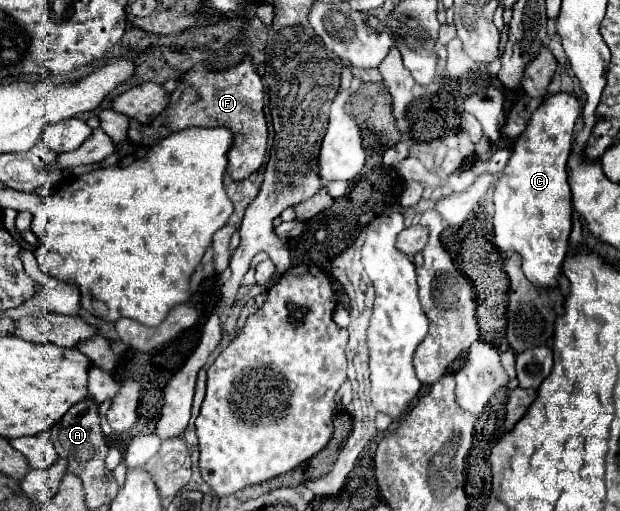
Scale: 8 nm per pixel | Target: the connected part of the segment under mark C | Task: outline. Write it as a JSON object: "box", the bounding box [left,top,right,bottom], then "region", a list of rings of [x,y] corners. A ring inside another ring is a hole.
{"box":[493,94,581,288],"region":[[[553,94],[543,100],[543,104],[533,112],[527,130],[515,140],[511,158],[501,174],[501,178],[495,182],[495,216],[493,216],[493,230],[495,230],[495,244],[501,252],[515,252],[523,258],[523,272],[531,284],[537,288],[555,288],[557,280],[561,276],[563,260],[569,248],[569,234],[571,234],[571,190],[567,184],[567,158],[571,152],[573,132],[575,124],[581,114],[581,104],[575,98],[575,94]]]}

